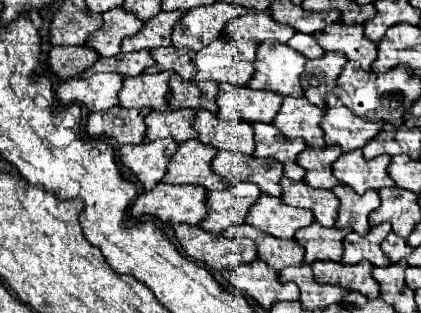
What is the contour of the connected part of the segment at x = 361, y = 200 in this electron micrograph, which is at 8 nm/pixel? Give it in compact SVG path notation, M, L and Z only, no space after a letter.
M335 186L333 194L339 198L339 216L337 228L351 228L357 234L365 236L369 232L369 214L379 206L377 190L369 190L367 194L353 194L349 186Z

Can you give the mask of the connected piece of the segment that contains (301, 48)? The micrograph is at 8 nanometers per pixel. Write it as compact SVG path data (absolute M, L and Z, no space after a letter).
M297 32L287 44L289 44L293 50L305 54L305 58L321 58L321 56L323 56L323 48L317 44L315 36L311 36L311 34L301 34L301 32Z

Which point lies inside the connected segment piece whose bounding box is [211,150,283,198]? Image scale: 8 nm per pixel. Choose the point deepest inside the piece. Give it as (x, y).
(265, 172)

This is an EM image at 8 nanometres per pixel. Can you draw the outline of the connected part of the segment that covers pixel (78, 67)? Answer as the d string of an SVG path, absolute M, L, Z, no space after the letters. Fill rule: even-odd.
M53 46L49 52L49 70L61 80L67 80L93 66L97 58L97 52L89 46Z

